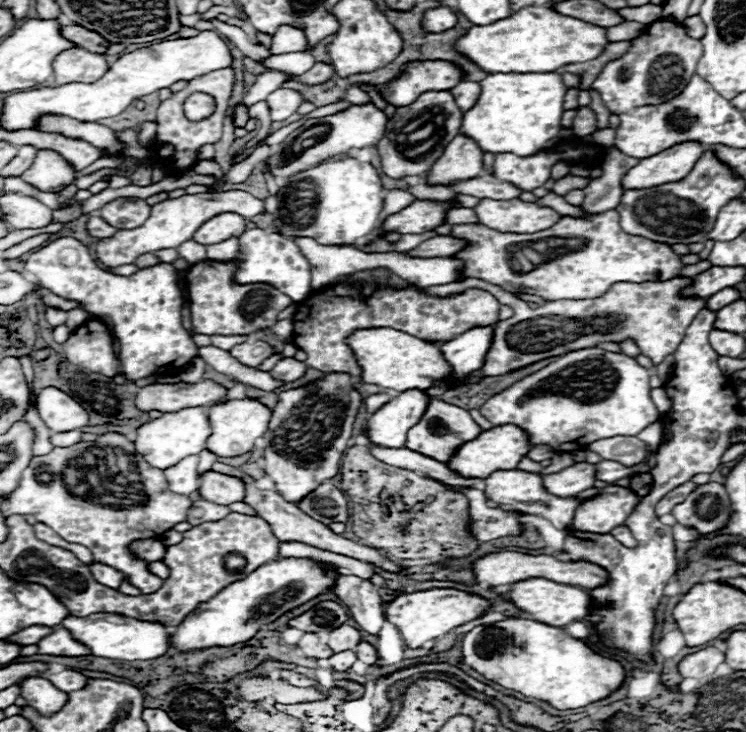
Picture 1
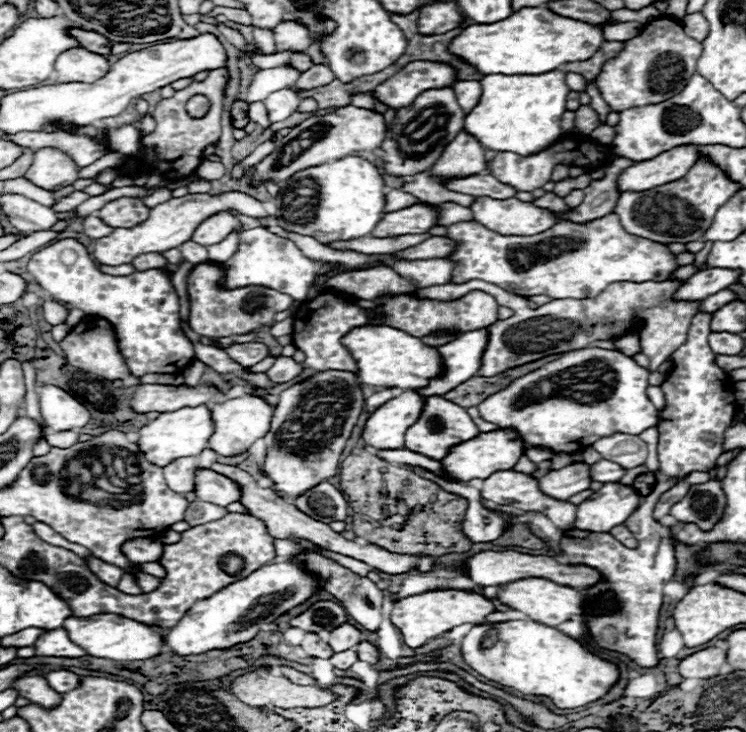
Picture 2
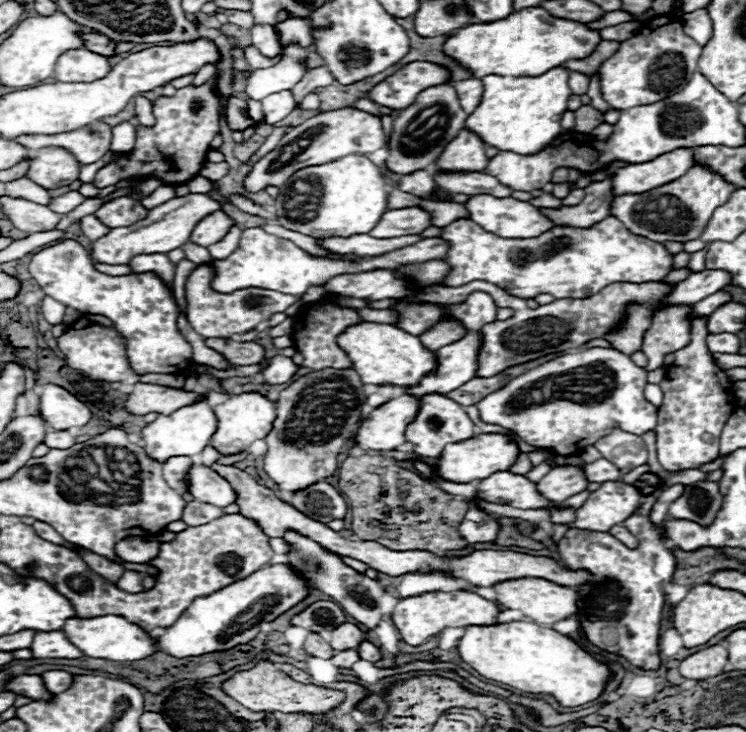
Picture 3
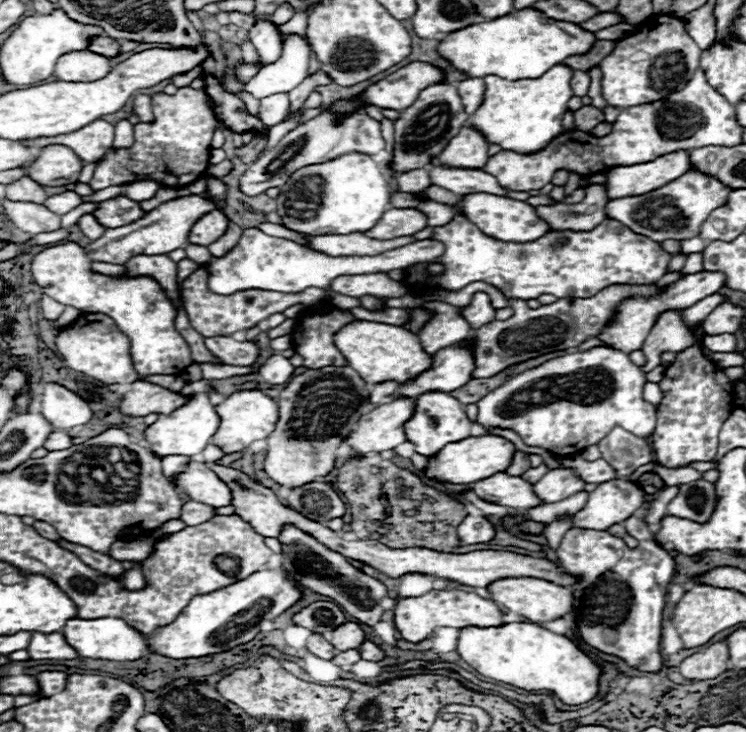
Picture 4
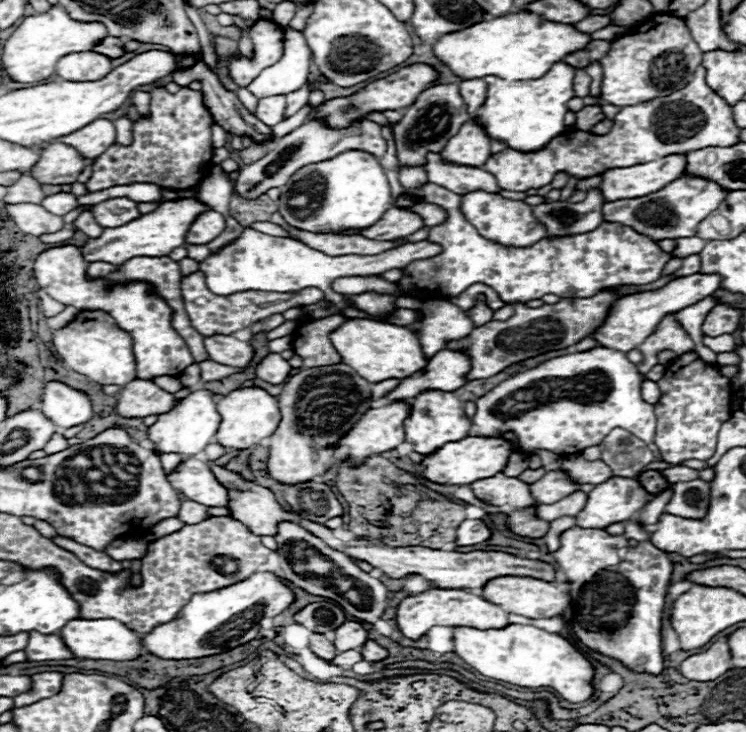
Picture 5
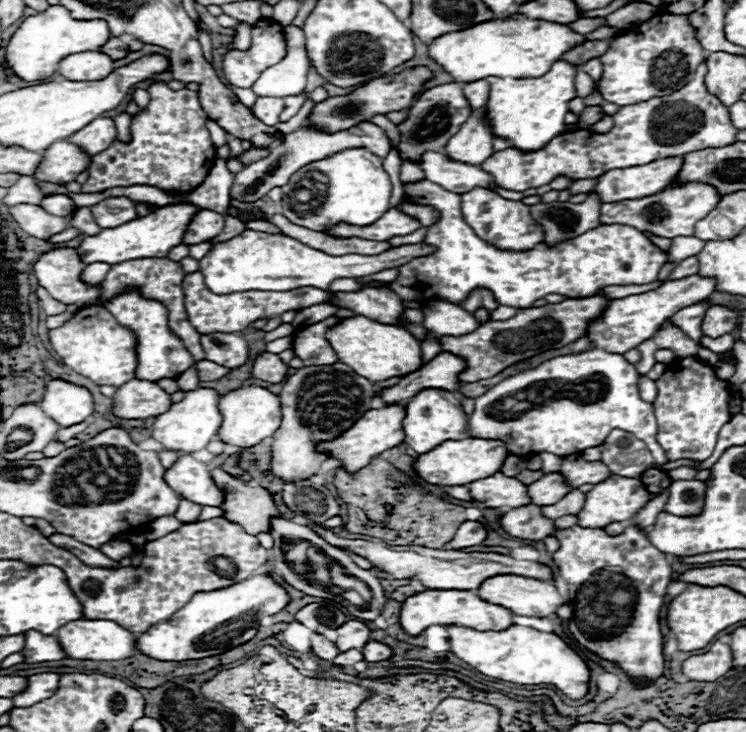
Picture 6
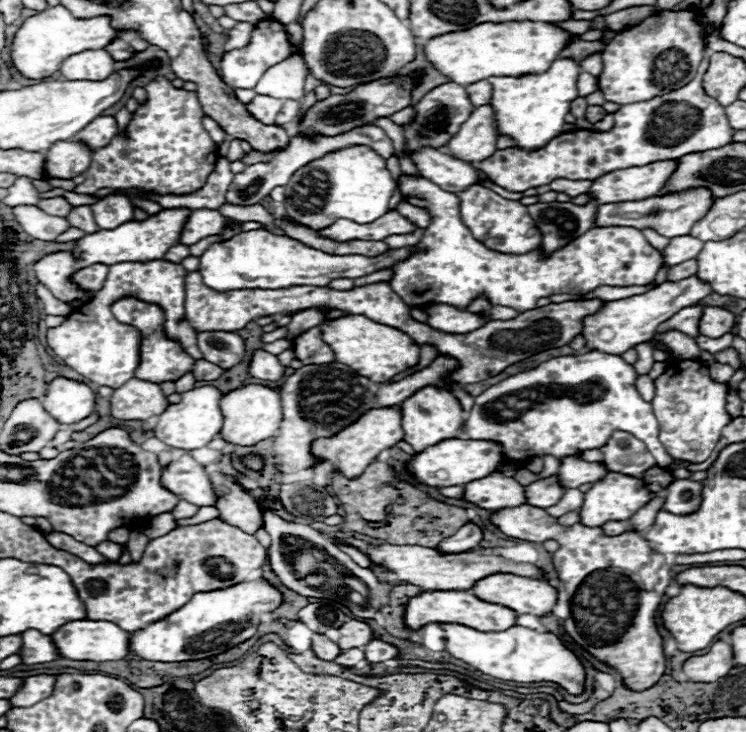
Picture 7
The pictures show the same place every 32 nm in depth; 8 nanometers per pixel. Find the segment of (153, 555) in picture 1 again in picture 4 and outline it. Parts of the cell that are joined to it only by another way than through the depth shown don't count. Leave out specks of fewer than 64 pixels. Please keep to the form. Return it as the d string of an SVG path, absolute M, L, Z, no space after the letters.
M140 536L140 538L126 538L112 544L112 558L128 560L128 562L144 562L154 552L156 538Z

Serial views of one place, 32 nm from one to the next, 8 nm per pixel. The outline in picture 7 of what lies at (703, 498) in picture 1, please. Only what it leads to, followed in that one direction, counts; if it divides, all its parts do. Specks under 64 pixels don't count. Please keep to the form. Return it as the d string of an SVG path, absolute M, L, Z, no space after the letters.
M674 480L666 488L664 510L670 514L692 514L702 504L702 484L694 480Z

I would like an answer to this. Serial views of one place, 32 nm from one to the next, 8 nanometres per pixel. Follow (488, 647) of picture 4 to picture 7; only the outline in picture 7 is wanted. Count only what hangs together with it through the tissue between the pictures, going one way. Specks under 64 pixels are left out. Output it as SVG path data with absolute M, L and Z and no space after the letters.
M440 624L446 632L446 650L460 658L462 662L474 666L476 670L512 682L554 682L562 690L572 696L580 696L584 692L586 670L578 656L568 650L556 634L550 632L536 632L524 626L512 626L502 632L480 632L460 624Z

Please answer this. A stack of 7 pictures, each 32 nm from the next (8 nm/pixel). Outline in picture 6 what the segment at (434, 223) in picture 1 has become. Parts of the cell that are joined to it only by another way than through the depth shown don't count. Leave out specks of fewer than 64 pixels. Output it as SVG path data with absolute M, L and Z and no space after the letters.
M390 208L380 222L374 222L372 226L336 226L336 230L330 230L326 234L340 236L340 238L350 238L350 236L360 236L366 240L390 240L394 236L406 236L418 230L422 224L418 218L412 218L398 208Z

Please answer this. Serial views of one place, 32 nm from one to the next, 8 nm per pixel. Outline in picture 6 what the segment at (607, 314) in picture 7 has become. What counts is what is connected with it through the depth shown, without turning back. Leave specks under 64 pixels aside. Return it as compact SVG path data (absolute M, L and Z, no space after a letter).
M694 274L688 278L680 278L680 280L668 280L660 288L644 292L644 294L634 294L634 296L612 300L608 304L608 308L604 310L604 316L588 328L586 336L594 342L596 348L624 354L624 352L636 348L638 344L642 344L644 340L648 340L650 336L654 336L658 326L666 318L670 318L672 314L676 314L678 310L682 310L686 306L692 306L692 304L708 298L714 290L716 290L716 278L704 278L700 274Z

